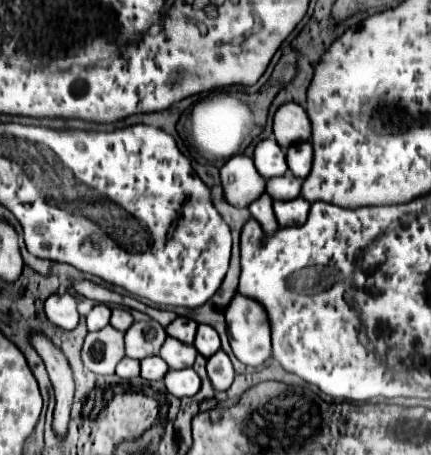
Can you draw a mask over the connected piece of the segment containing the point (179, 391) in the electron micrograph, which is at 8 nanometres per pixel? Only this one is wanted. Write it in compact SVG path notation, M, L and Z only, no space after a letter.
M179 369L179 371L167 371L167 375L163 377L165 387L171 395L175 397L191 397L199 391L201 387L201 379L193 369Z

